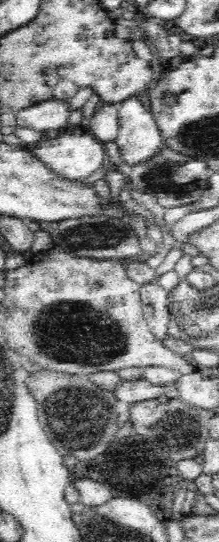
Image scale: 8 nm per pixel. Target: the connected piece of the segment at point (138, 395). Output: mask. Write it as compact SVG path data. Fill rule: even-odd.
M143 377L139 380L125 380L117 389L113 389L115 397L121 401L130 404L136 404L157 397L175 395L175 386L161 386L145 380Z

